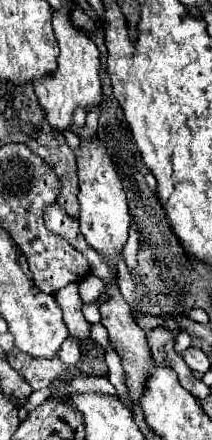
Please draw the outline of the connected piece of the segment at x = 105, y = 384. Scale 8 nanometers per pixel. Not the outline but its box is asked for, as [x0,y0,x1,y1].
[69,375,117,397]

